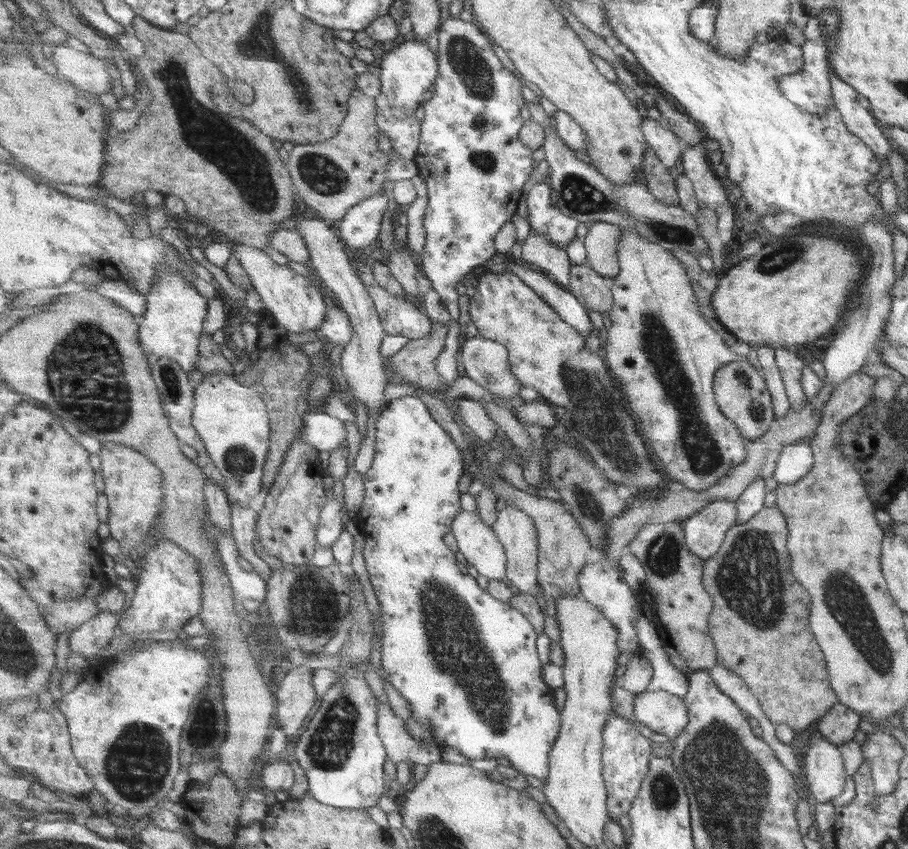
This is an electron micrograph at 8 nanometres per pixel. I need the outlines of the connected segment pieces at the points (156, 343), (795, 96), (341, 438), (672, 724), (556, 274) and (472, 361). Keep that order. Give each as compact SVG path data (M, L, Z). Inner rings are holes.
M166 271L147 297L149 309L141 318L141 341L146 354L149 357L176 359L188 372L197 367L200 369L201 338L209 313L209 299L176 271Z
M820 40L804 41L801 71L778 79L778 88L794 106L808 114L836 109L828 77L828 48Z
M326 412L306 413L305 439L321 451L331 453L342 445L348 445L346 421Z
M645 691L636 694L637 720L653 731L677 739L690 724L685 699L668 691Z
M532 228L523 245L523 256L530 264L543 269L552 280L556 279L564 288L573 292L573 262L568 251L558 246L550 237L537 233Z
M468 337L462 365L470 378L488 387L499 401L509 401L525 387L512 370L511 352L504 343L490 338Z

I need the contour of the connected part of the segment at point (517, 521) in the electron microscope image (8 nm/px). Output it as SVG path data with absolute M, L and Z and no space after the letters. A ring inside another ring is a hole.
M513 504L506 505L501 511L500 518L494 526L495 531L499 534L500 541L506 546L507 556L509 557L508 579L520 589L521 593L533 594L539 584L539 529L527 512Z

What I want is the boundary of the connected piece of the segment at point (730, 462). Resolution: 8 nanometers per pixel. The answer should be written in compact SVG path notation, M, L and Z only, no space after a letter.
M623 228L619 257L623 272L611 281L615 305L607 320L608 366L624 382L631 412L640 418L639 430L661 471L670 480L681 482L692 490L707 489L747 457L748 440L739 433L738 426L720 412L713 391L715 372L737 360L735 353L721 334L700 316L701 304L698 303L693 278L674 251L651 242L637 230Z

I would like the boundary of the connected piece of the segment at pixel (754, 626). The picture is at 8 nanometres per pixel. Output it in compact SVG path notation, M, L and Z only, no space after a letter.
M777 506L760 510L748 522L729 529L720 551L702 562L702 586L713 600L708 632L717 650L717 662L736 671L774 724L784 723L794 732L805 732L839 701L828 682L822 649L808 626L810 596L792 576L787 538L782 511Z

